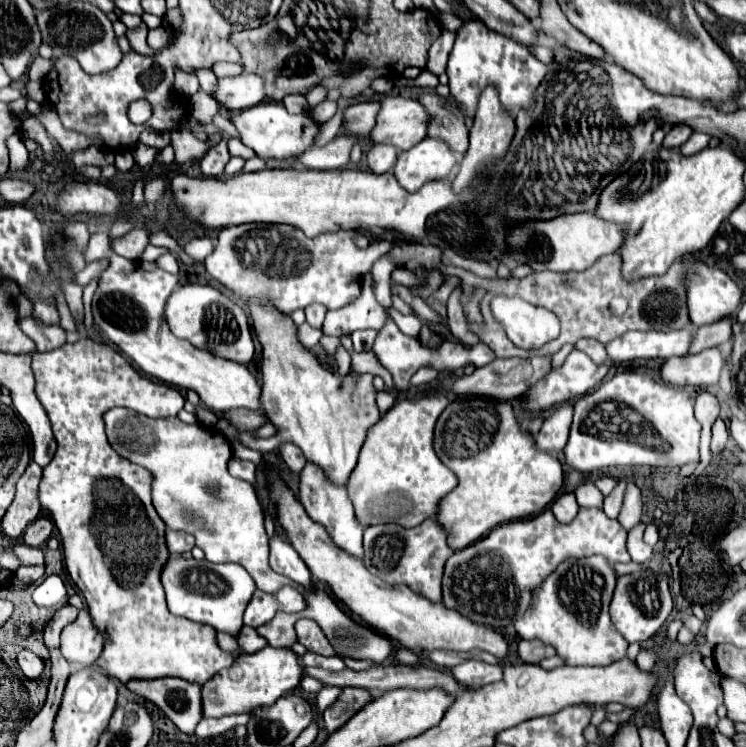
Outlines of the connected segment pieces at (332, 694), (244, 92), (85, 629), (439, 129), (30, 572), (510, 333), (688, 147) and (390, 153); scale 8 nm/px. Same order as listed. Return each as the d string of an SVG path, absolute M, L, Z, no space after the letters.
M325 687L325 689L321 689L317 693L317 697L315 697L315 711L317 711L317 715L321 715L337 699L339 693L341 693L339 687Z
M251 73L219 79L219 89L215 99L227 109L235 109L235 111L243 111L251 105L259 105L265 101L263 79Z
M73 595L69 603L79 609L79 617L75 623L63 629L61 653L69 663L75 663L79 667L89 667L99 659L105 641L103 641L103 635L99 635L99 631L95 629L91 615L85 613L85 605L81 597Z
M431 91L419 93L419 101L431 113L431 123L429 123L427 135L443 139L457 155L467 153L469 129L465 125L465 115L459 109L453 109L453 111L445 109L441 101L447 101L447 99L443 99Z
M44 565L40 566L21 566L15 574L26 583L33 583L45 574Z
M495 295L491 311L505 335L521 349L537 349L559 335L559 319L551 311L535 307L521 297Z
M693 133L693 135L689 137L689 141L681 145L681 153L683 153L683 155L695 155L695 153L699 153L701 149L705 149L707 143L709 143L709 135L705 135L705 133Z
M373 145L367 153L367 165L373 173L387 173L393 171L397 161L399 149L393 149L393 145Z

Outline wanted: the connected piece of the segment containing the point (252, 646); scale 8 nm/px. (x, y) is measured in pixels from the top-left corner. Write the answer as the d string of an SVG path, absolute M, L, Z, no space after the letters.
M243 627L237 641L239 641L239 647L245 653L255 653L255 651L259 651L259 649L263 649L267 645L267 641L253 627Z

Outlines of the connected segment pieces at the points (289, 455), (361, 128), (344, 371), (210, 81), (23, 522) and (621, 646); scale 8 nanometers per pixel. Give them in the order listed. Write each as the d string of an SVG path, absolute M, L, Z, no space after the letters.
M285 441L279 445L279 453L291 471L301 471L305 467L305 457L297 445Z
M365 101L347 107L343 115L345 131L351 135L369 135L371 129L375 127L379 109L381 109L379 101Z
M340 346L335 353L335 361L338 366L337 372L341 377L345 377L350 372L351 356L348 351Z
M201 69L201 71L197 71L197 77L199 77L199 85L201 85L201 89L203 89L207 95L213 97L213 93L215 93L215 85L217 85L217 77L215 77L215 73L209 71L209 69Z
M31 461L25 473L21 475L21 481L17 483L17 493L11 503L11 509L1 519L1 527L9 537L17 539L19 535L23 535L27 525L31 525L37 519L41 511L37 499L39 483L41 483L41 467Z
M599 555L585 557L585 559L573 559L559 563L559 567L535 589L531 607L527 609L525 617L515 623L515 629L521 639L541 639L547 645L553 645L557 649L557 655L565 659L567 665L609 665L625 657L627 641L611 627L609 619L609 603L613 597L617 585L617 573L613 565Z

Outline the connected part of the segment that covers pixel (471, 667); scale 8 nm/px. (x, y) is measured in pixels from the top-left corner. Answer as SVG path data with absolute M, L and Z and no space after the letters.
M465 661L465 663L451 667L451 675L455 677L455 681L459 681L459 685L475 691L475 689L481 689L489 683L501 681L503 669L493 667L493 665L483 661Z

